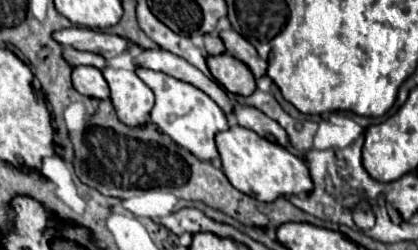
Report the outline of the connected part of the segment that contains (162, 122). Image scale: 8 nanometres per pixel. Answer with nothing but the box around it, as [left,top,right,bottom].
[135,67,229,161]

